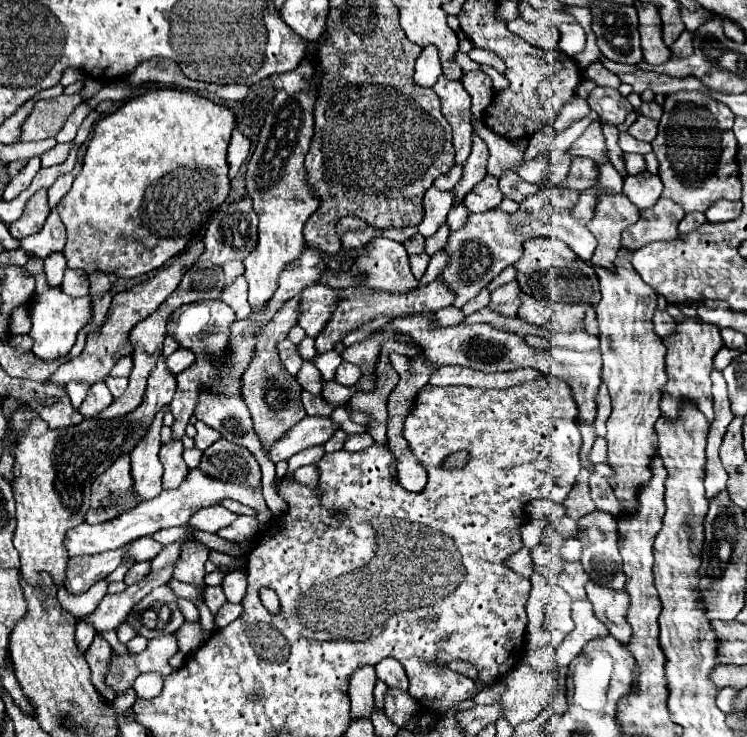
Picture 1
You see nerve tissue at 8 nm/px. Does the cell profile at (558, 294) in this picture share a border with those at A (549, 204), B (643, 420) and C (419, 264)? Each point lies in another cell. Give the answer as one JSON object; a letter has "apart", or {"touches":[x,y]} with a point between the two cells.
{"A":{"touches":[553,238]},"B":{"touches":[598,285]},"C":"apart"}

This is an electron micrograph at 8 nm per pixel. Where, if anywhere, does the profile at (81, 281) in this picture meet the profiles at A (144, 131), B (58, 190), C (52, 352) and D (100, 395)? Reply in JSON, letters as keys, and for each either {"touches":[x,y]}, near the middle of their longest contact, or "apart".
{"A":{"touches":[79,268]},"B":"apart","C":{"touches":[70,294]},"D":"apart"}

